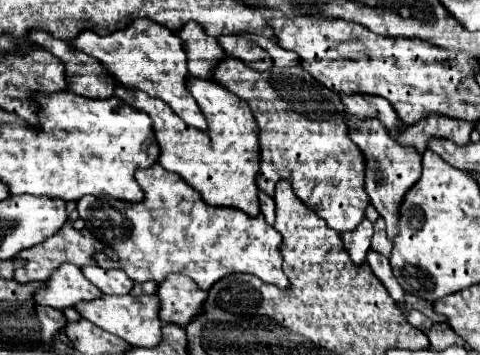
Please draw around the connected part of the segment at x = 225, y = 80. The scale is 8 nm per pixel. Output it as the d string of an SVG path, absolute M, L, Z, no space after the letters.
M233 57L217 65L215 81L247 101L259 123L261 169L257 187L273 197L275 183L285 179L291 183L295 195L309 209L317 209L315 213L333 231L353 231L365 217L369 197L365 193L363 155L349 139L345 105L339 95L317 83L303 67L273 67L259 73Z

